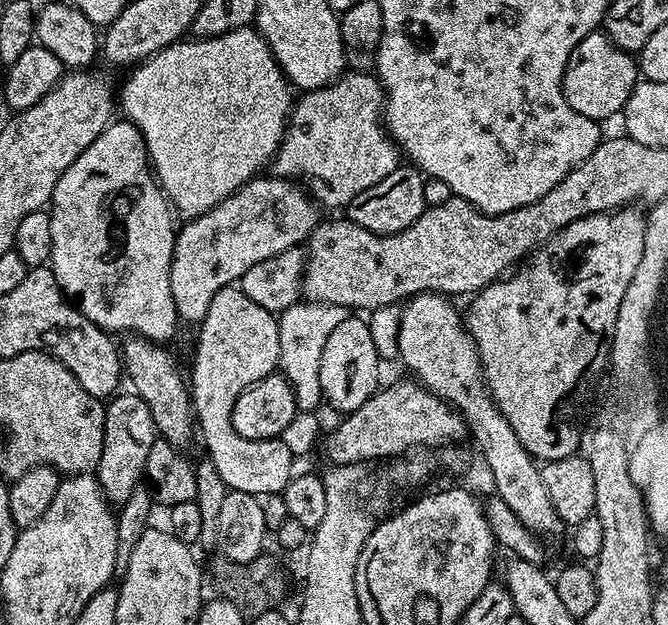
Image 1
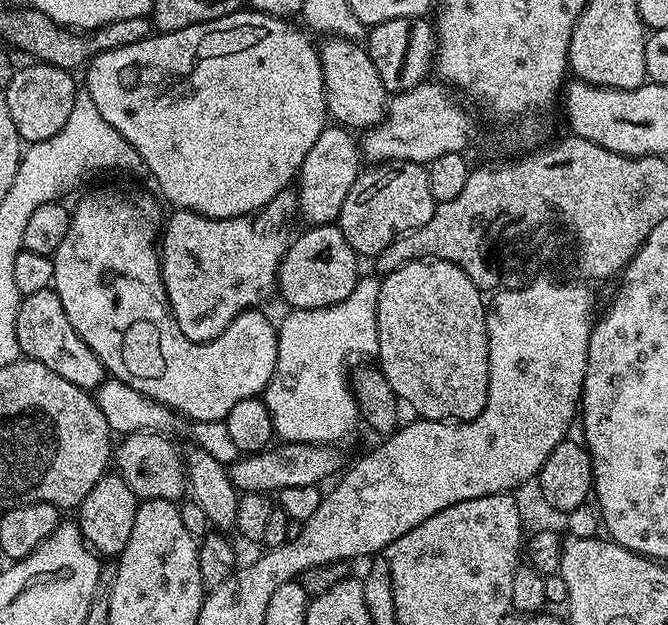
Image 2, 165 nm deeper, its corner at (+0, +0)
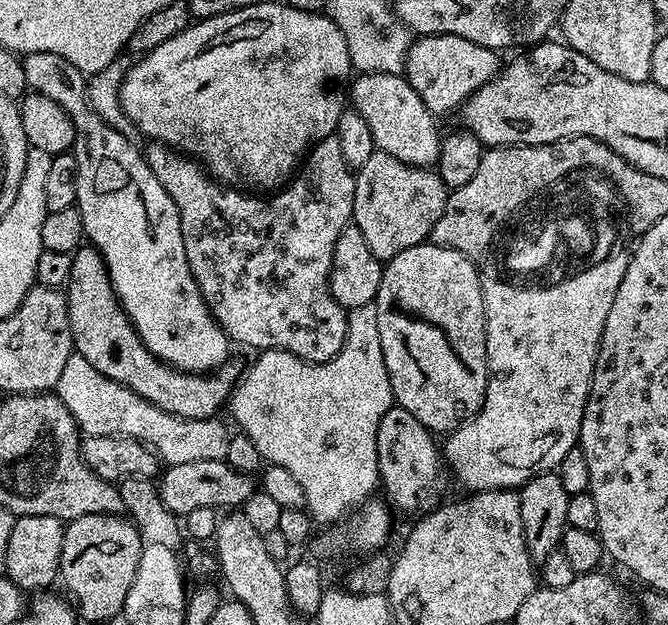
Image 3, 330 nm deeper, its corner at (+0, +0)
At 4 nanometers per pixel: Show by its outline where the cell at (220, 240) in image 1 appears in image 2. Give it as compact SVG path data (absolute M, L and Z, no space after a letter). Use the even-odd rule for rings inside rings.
M343 126L325 127L302 162L298 173L298 212L308 219L309 225L330 224L340 219L342 202L346 202L350 186L354 186L362 171L362 150L357 137L355 140L352 136L355 135Z

